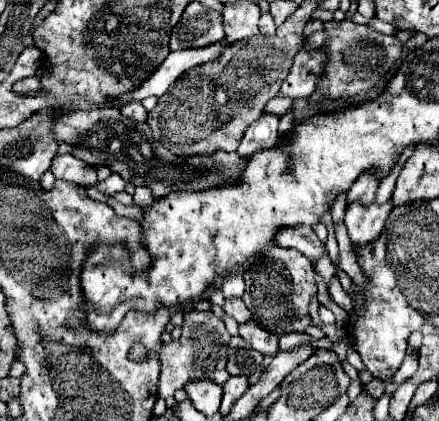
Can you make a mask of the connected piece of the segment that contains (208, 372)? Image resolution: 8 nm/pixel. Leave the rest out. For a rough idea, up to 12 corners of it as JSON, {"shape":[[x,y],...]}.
{"shape":[[213,311],[185,313],[161,343],[159,395],[193,379],[229,379],[231,335]]}

